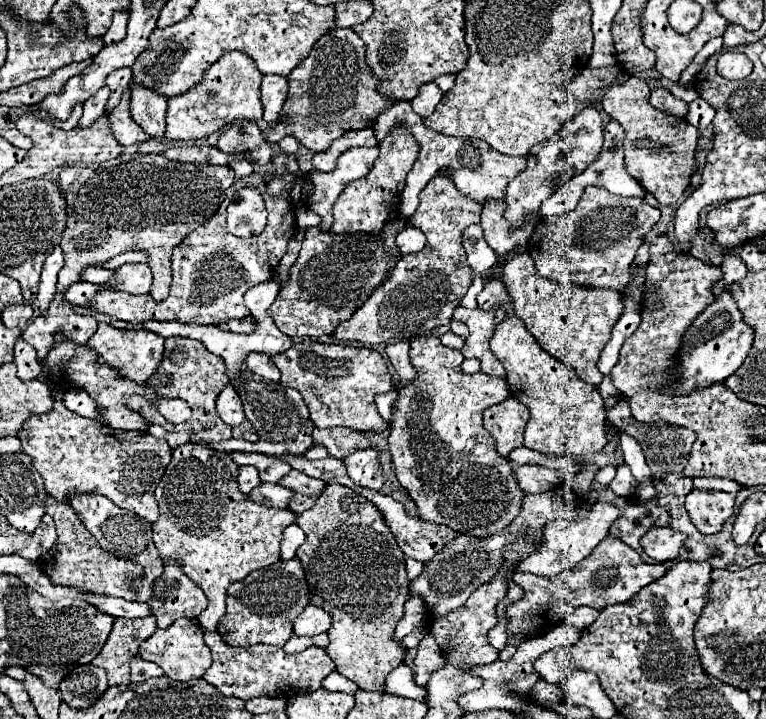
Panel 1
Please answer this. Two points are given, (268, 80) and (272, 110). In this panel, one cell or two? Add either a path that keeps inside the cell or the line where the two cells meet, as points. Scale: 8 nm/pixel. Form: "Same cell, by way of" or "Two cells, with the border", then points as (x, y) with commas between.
Same cell, by way of (271, 91)

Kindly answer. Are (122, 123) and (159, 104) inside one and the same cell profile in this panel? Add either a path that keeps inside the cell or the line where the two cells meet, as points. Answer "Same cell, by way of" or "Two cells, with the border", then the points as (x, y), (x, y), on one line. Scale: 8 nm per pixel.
Two cells, with the border (130, 88), (131, 117), (133, 118), (133, 121), (137, 123), (137, 125), (140, 125), (145, 130), (145, 133), (150, 138)

